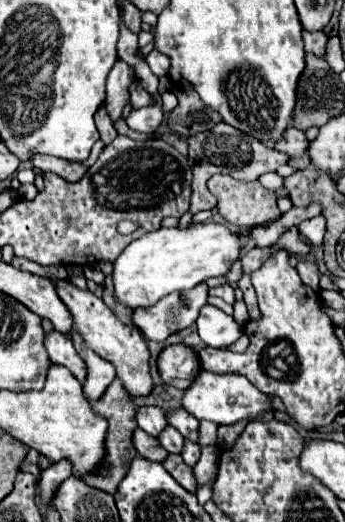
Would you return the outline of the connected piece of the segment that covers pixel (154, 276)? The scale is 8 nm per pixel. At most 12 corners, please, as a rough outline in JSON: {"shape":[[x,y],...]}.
{"shape":[[222,223],[144,233],[114,261],[116,299],[150,307],[224,277],[248,245]]}

